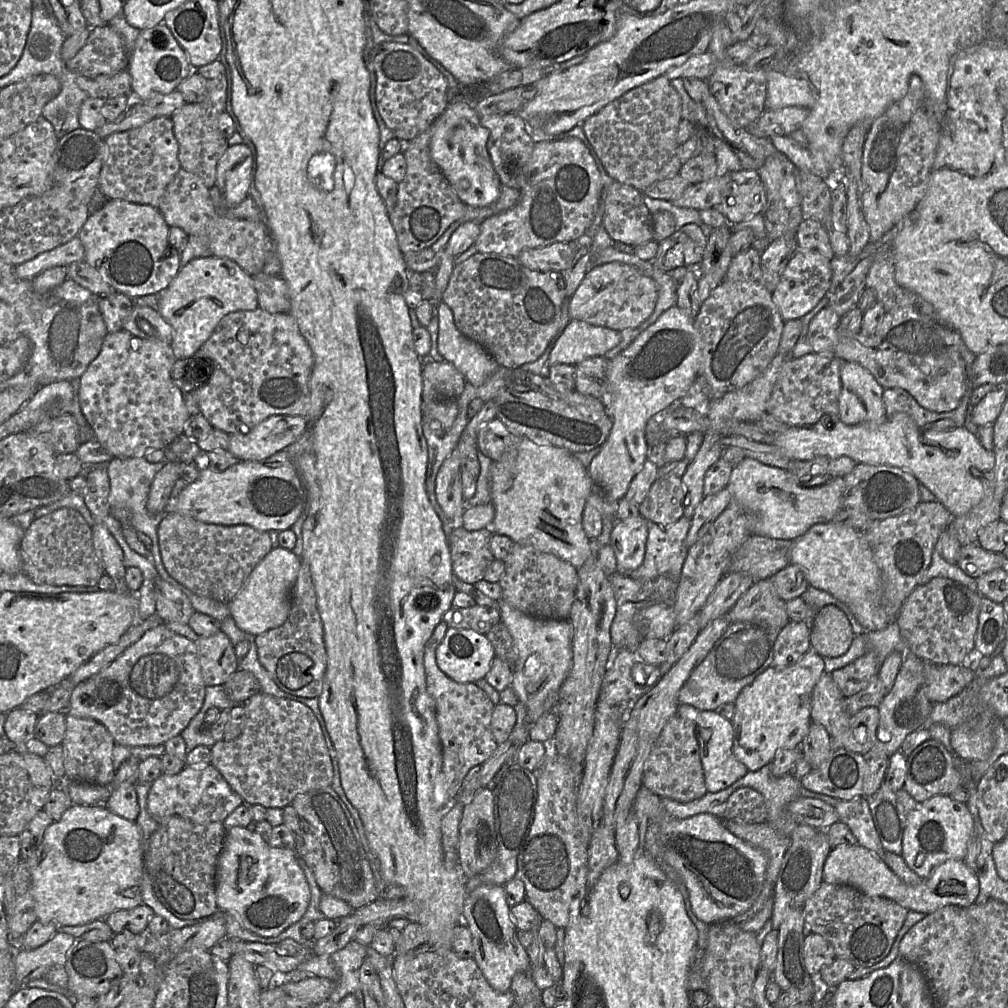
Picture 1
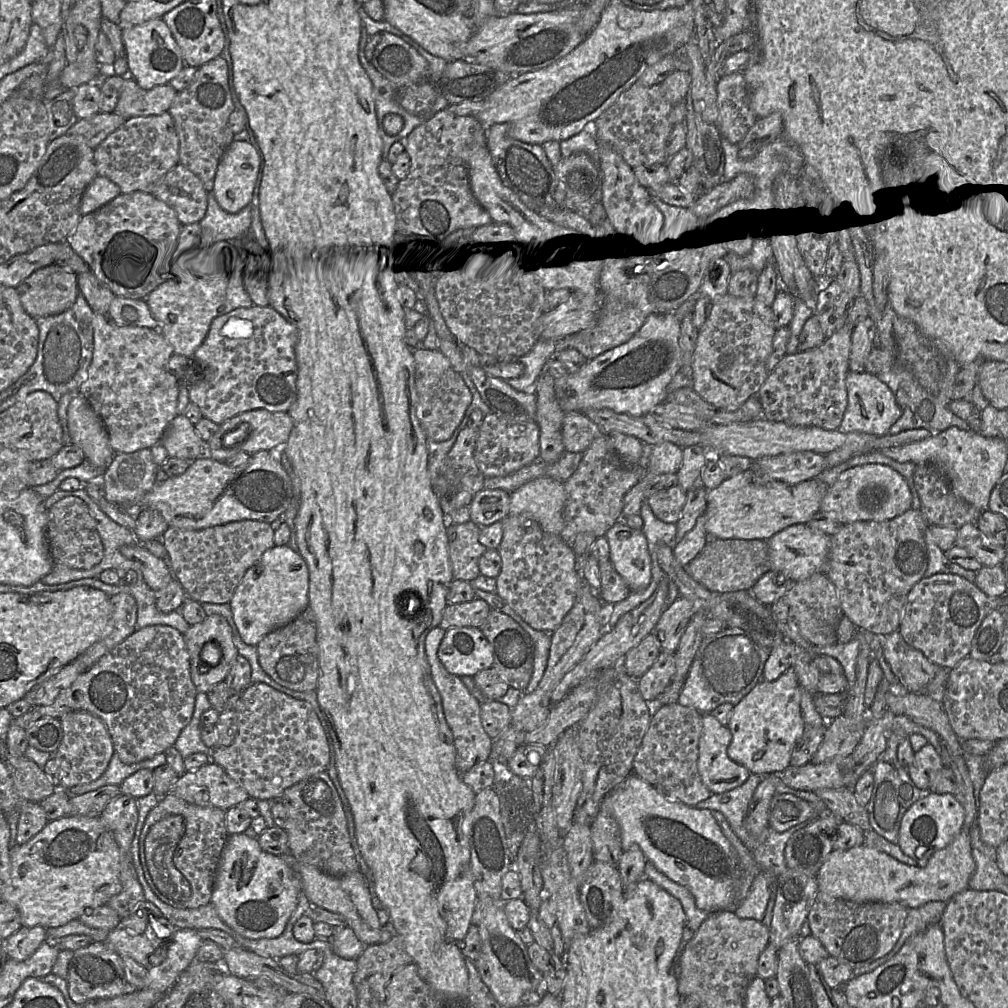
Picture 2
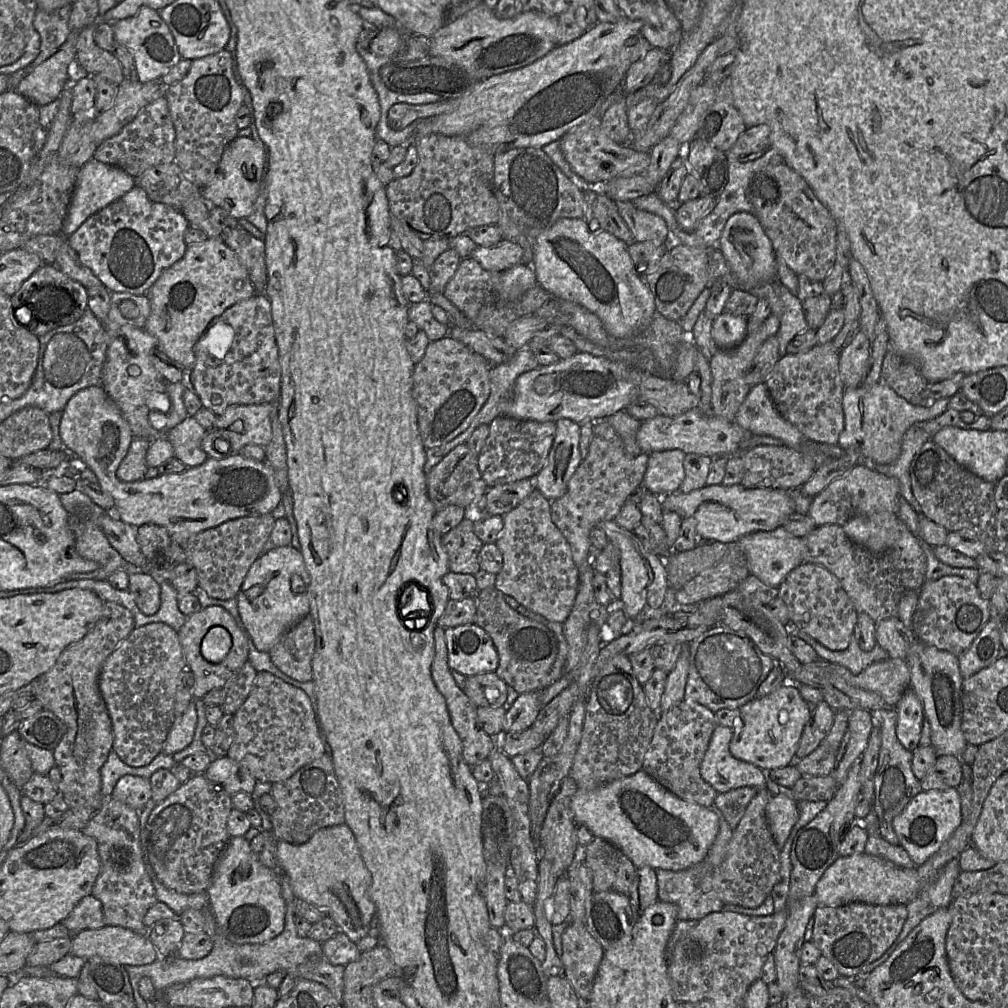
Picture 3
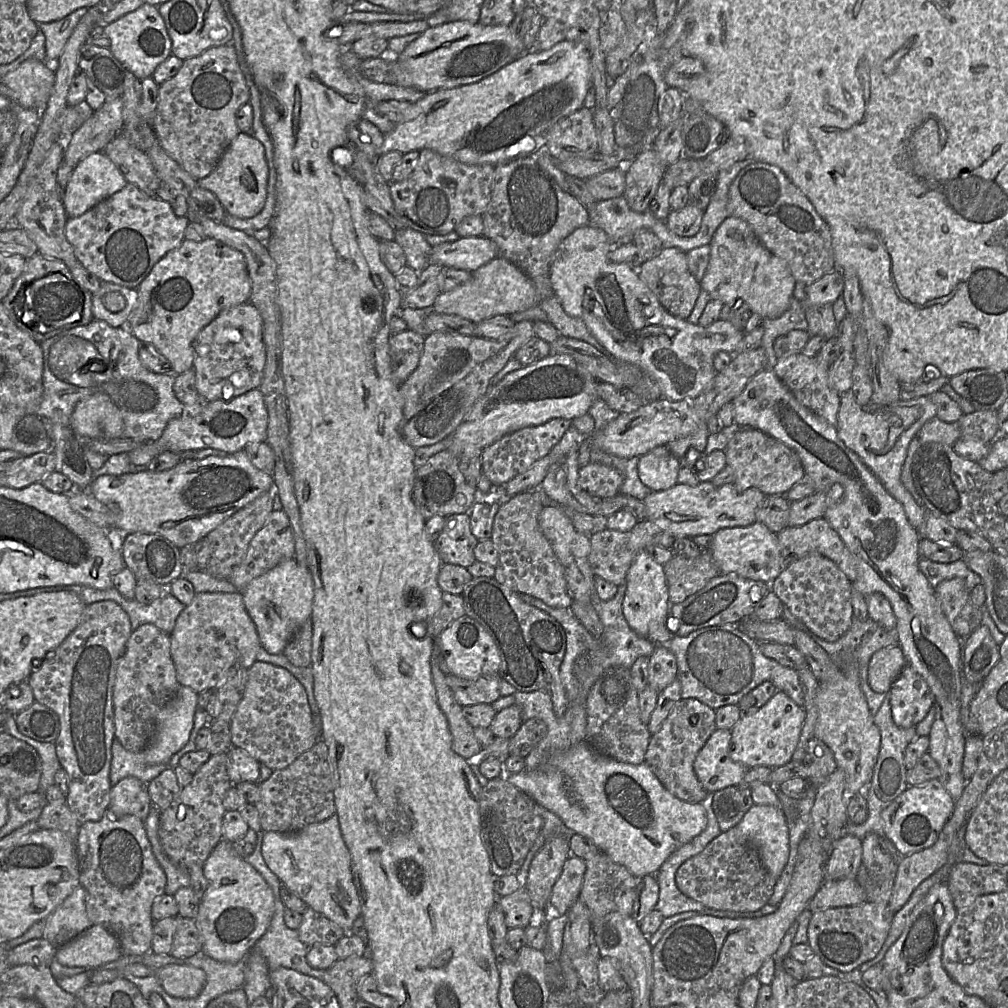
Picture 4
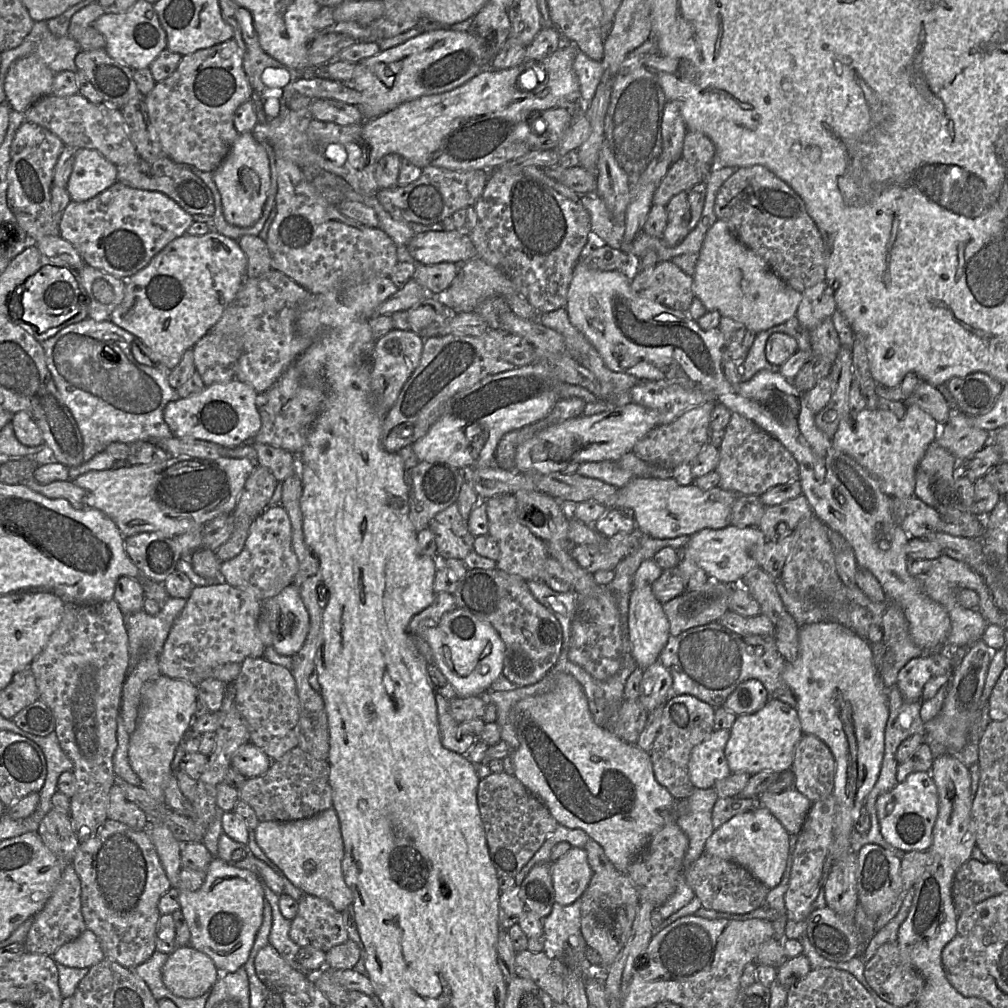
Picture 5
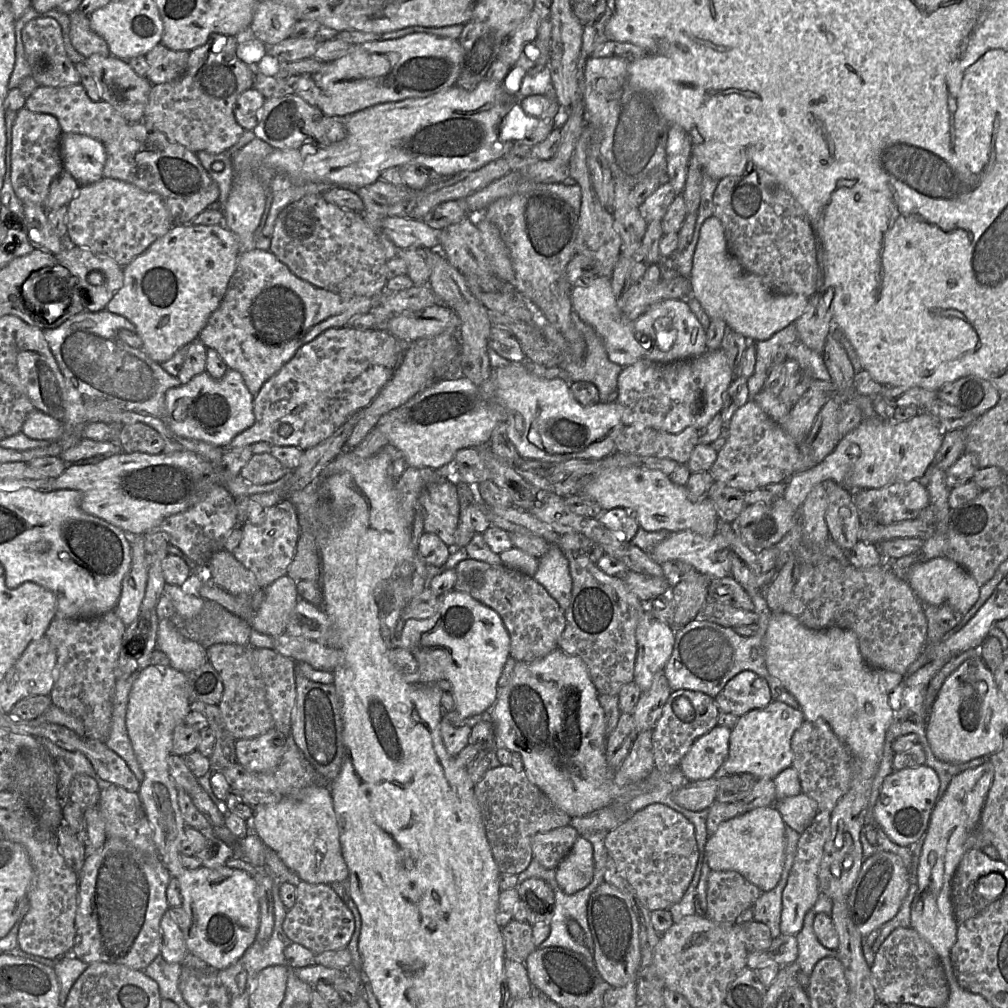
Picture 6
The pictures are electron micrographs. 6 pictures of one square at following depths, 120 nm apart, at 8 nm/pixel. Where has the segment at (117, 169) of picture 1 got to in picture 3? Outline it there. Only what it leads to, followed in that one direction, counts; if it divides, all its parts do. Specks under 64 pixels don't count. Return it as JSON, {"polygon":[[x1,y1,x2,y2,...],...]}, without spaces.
{"polygon":[[165,96,145,106,120,132,102,142,92,158,121,168,133,178,150,167,173,163,175,159,175,129]]}

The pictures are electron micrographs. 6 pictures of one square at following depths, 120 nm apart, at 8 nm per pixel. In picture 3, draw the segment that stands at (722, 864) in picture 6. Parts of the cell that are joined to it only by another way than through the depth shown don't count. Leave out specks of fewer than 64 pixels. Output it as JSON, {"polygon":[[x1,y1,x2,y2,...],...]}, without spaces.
{"polygon":[[784,794,774,795,766,806,766,816,770,831,780,850,798,821,797,803]]}

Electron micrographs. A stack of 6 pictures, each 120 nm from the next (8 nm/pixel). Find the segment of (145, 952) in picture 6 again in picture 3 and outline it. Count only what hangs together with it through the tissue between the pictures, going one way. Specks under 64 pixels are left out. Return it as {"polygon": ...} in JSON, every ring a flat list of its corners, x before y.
{"polygon":[[109,798,81,831,97,843,101,867,91,894,102,903,106,925,146,935,148,928,143,919,158,899,143,859,139,812]]}

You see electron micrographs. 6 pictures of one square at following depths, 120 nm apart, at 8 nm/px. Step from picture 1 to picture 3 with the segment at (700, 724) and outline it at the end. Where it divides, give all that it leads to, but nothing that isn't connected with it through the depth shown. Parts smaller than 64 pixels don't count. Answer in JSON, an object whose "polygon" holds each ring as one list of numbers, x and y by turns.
{"polygon":[[720,724,716,726,700,765,702,779,717,793,743,786,752,786,757,790,766,788,764,770,731,754,729,745,732,736,732,728]]}

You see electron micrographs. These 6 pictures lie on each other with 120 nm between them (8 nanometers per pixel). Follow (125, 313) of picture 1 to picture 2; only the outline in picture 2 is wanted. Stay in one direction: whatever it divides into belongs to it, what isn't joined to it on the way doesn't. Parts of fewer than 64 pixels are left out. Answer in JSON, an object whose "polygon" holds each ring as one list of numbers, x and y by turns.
{"polygon":[[92,271,78,274,77,284,80,293,95,313,109,312,112,302,120,297,113,288,102,282]]}

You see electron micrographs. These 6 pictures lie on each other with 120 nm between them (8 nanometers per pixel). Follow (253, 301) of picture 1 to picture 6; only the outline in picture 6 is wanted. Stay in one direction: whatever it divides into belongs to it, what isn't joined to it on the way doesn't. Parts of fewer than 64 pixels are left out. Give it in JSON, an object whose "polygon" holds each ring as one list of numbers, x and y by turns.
{"polygon":[[223,224,175,225,145,252,123,267,124,284,110,300,106,309,131,321,136,327,136,333,142,339,142,350,155,362,165,362,179,349,199,338,200,332,226,293,241,252,240,241]]}

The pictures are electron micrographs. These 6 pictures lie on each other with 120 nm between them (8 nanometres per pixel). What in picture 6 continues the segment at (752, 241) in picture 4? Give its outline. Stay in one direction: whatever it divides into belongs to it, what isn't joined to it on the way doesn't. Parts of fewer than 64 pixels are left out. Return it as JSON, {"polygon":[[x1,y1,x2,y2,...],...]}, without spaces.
{"polygon":[[715,216,707,218,701,227,690,281,692,296,700,302,709,318,723,320,727,327,748,341,767,340,794,323,805,311,809,298,801,294,774,294,757,275,745,271,728,251,723,226]]}

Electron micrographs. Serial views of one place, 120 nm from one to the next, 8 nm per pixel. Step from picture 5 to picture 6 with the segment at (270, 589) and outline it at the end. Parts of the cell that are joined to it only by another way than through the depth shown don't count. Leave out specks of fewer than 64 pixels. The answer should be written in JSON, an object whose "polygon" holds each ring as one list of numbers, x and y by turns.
{"polygon":[[282,500,264,511,265,520,261,524,247,521,241,526,242,539,232,554,245,568,253,572,261,589,270,586,276,579,288,572,293,561,300,536,298,515,289,500]]}

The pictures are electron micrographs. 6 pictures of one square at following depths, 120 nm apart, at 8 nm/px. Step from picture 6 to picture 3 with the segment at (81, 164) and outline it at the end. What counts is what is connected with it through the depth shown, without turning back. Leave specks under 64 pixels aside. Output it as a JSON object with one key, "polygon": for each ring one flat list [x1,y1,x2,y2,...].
{"polygon":[[90,159,77,175,75,190,63,224,62,235,68,238,90,216,124,196,135,186,135,180,123,169]]}

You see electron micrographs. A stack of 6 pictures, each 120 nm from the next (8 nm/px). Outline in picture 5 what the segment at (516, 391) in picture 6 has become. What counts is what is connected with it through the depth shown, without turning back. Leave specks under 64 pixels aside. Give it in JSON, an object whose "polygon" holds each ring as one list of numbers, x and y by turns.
{"polygon":[[636,403,623,406,608,406,608,409,591,416,579,415,562,423,548,426,532,438,523,442,517,449,516,469,518,472,549,474,562,472,568,465,589,461,618,461,624,454,632,452,634,445,652,428,658,425,658,412]]}

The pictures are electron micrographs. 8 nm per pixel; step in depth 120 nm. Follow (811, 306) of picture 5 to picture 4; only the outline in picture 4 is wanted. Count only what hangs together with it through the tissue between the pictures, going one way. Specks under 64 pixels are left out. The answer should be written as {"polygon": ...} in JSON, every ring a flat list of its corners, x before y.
{"polygon":[[838,270,829,272,805,287,804,305,832,305,842,294,843,278]]}

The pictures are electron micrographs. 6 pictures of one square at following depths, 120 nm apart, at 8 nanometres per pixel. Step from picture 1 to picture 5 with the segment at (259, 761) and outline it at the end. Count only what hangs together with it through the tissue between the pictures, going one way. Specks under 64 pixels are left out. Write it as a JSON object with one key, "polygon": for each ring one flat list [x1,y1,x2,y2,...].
{"polygon":[[264,657,246,658,233,685,235,705,246,721,250,743,265,752,271,760,280,759,298,746,299,699,295,680,289,669]]}

